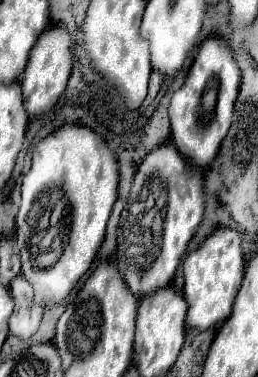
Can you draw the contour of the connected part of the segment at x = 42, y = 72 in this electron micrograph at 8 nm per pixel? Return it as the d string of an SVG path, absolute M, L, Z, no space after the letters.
M53 26L53 28L47 28L41 38L37 40L37 44L33 46L31 50L31 56L29 56L29 64L23 72L23 80L21 80L21 86L23 86L23 104L25 104L25 110L29 114L29 118L35 118L35 116L41 116L43 112L51 110L59 96L65 92L67 88L67 80L71 76L71 48L69 48L69 34L63 26Z

